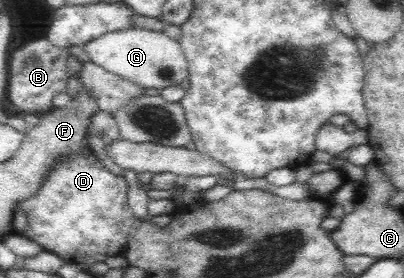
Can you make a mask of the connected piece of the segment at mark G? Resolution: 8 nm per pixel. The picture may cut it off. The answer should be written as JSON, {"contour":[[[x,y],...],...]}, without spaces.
{"contour":[[[130,27],[103,34],[86,42],[83,48],[90,56],[90,62],[133,82],[143,90],[169,88],[189,79],[188,60],[181,44],[164,32]]]}

